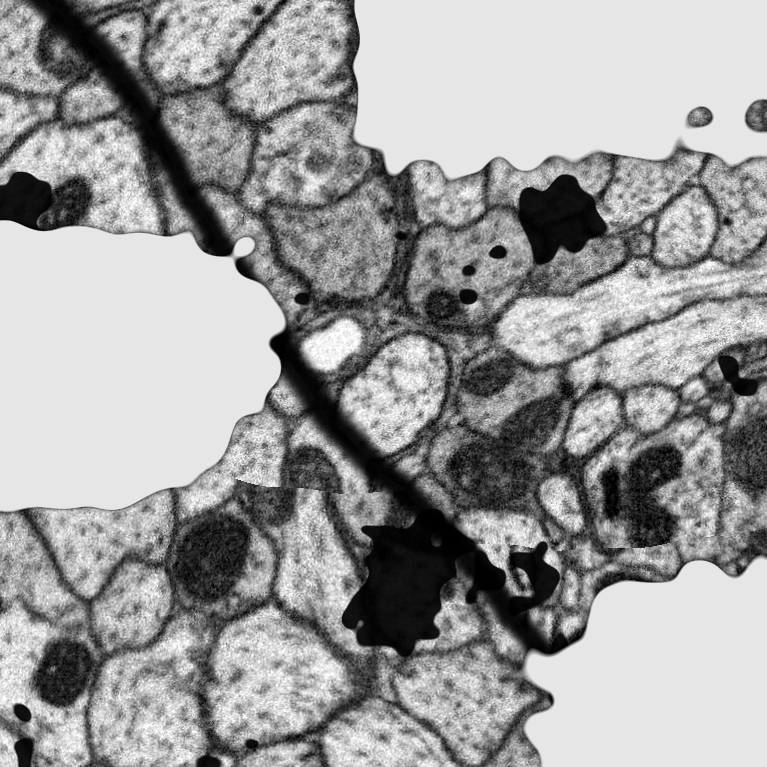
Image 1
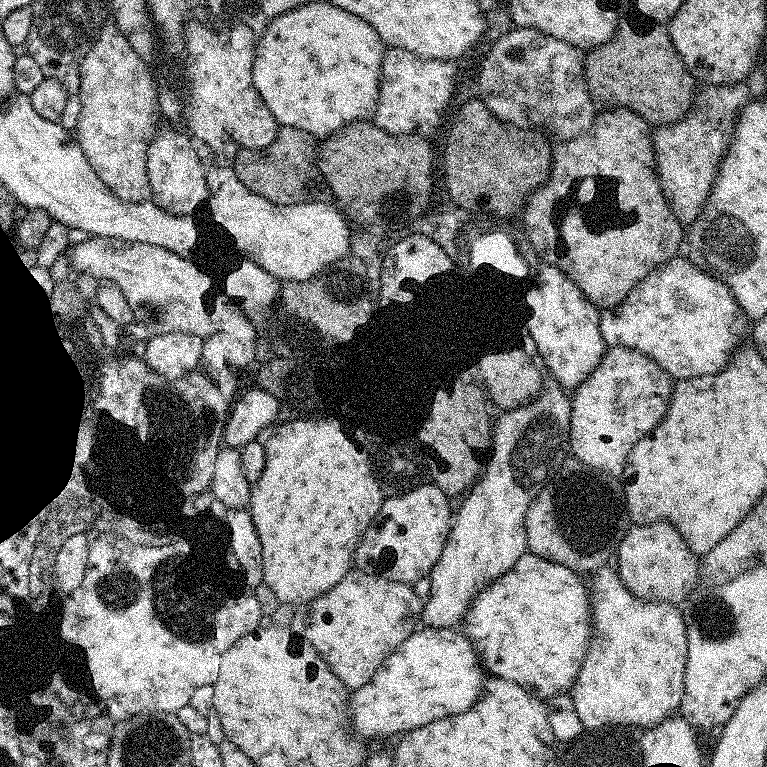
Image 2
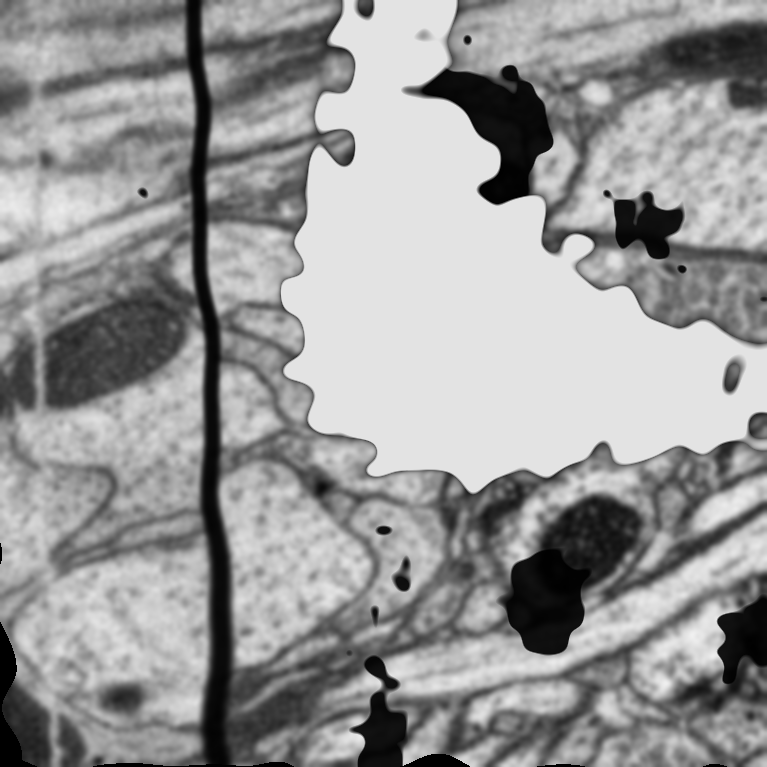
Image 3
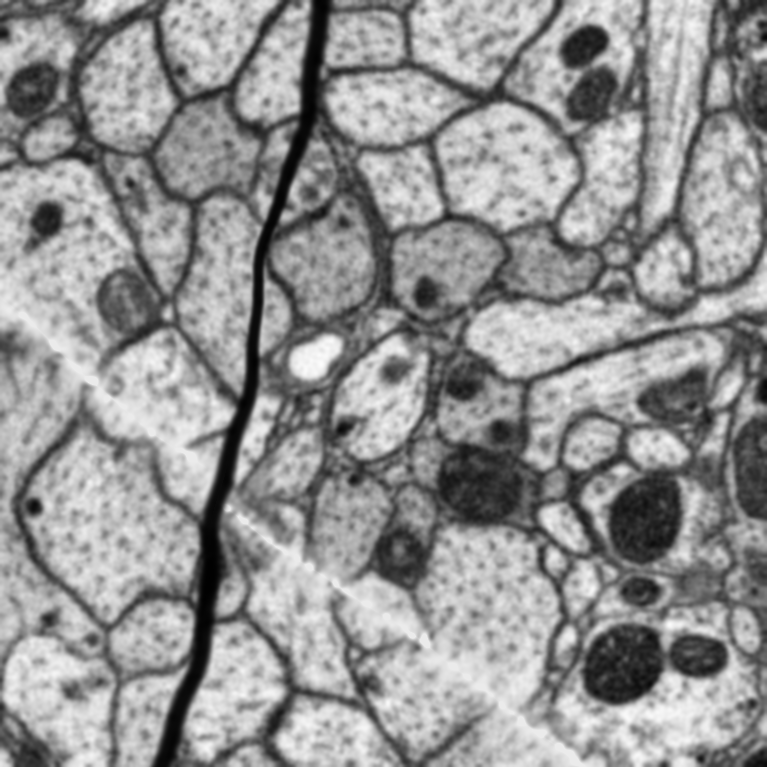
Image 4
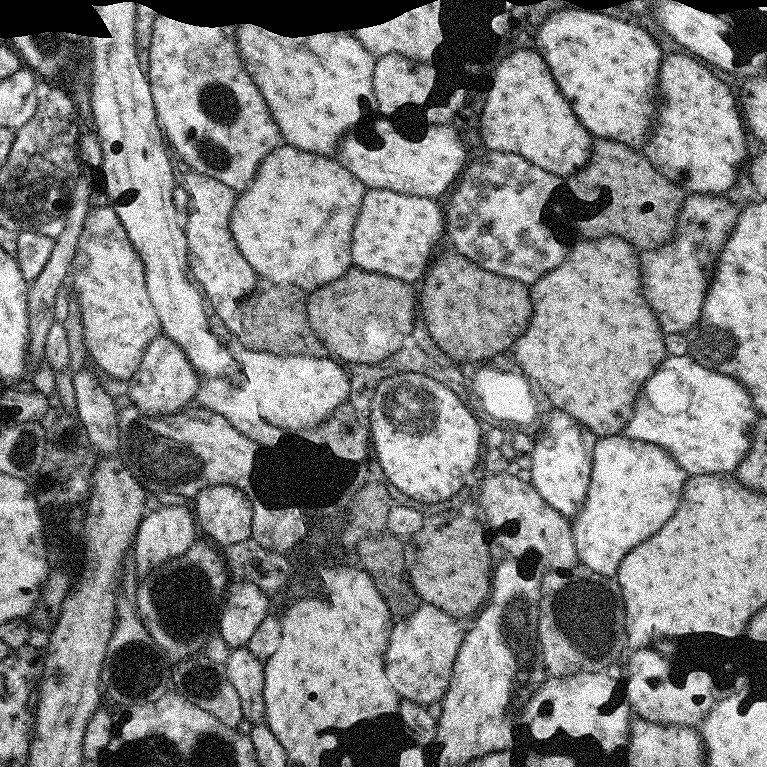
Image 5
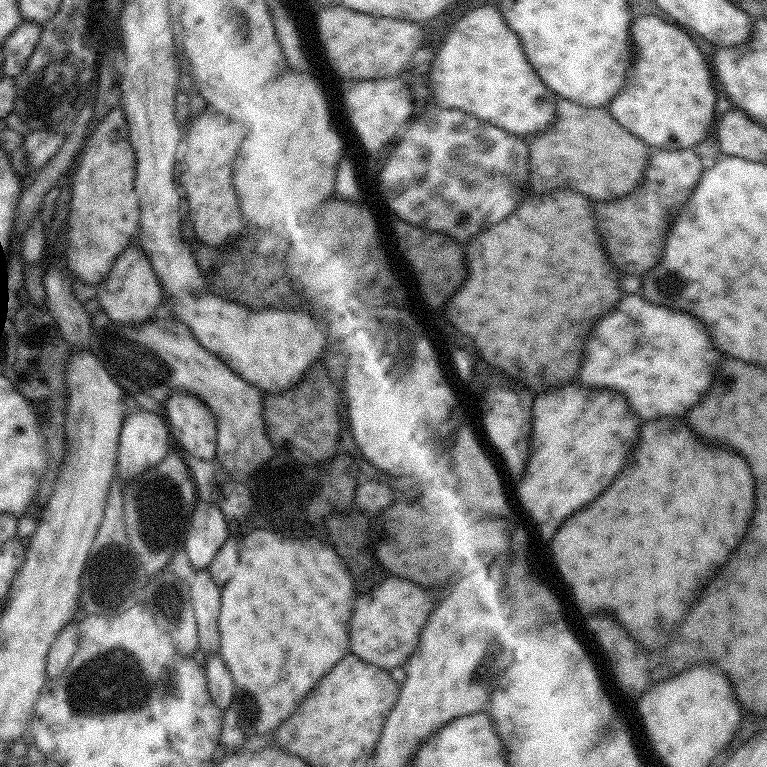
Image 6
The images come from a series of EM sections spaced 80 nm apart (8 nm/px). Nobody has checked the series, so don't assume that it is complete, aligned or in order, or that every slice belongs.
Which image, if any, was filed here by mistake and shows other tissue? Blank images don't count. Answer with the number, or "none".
3

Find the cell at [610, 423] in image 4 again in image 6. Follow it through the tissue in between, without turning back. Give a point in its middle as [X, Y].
[194, 424]

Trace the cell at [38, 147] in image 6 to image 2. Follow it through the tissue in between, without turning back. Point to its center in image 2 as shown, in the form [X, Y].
[50, 99]

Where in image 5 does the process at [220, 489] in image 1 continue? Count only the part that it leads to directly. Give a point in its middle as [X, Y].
[638, 486]

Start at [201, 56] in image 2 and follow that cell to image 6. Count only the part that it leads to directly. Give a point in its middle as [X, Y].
[211, 150]

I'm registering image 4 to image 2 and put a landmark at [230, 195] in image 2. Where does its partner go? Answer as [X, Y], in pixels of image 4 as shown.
[610, 297]

